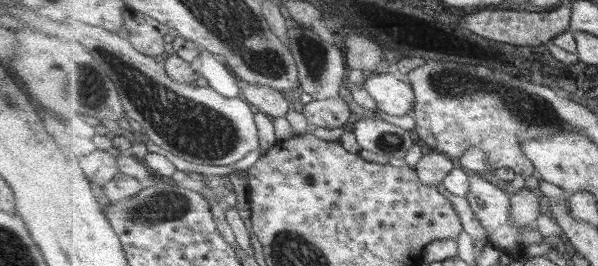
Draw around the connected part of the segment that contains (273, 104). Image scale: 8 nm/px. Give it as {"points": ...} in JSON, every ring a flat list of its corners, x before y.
{"points":[[248,84,242,90,244,100,264,114,282,118,291,110,290,99,271,86]]}

